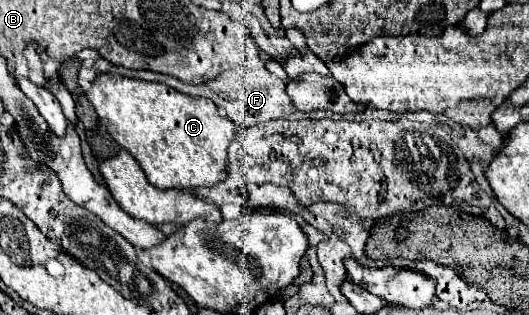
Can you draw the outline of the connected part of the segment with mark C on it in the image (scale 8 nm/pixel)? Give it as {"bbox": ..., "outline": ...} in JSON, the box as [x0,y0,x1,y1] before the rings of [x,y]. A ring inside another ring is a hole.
{"bbox":[86,73,238,189],"outline":[[[100,73],[86,97],[114,141],[138,161],[154,187],[196,189],[226,179],[226,149],[238,133],[238,125],[220,117],[210,99],[188,97],[162,83],[128,79],[118,73]]]}

